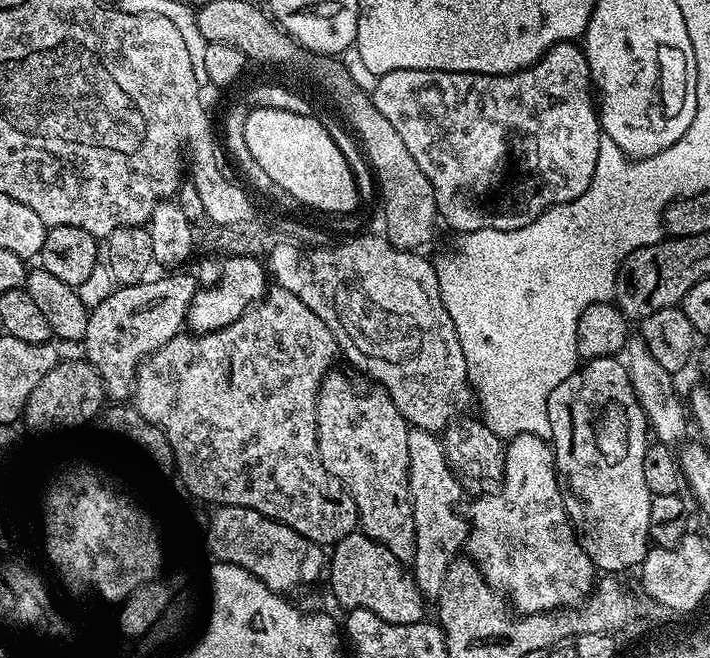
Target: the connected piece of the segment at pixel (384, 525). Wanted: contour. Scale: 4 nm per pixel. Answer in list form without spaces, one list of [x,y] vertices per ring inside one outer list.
[[[333,370],[320,383],[320,397],[316,403],[316,437],[318,438],[318,454],[333,478],[333,481],[344,480],[343,487],[356,505],[358,522],[365,536],[376,540],[394,558],[405,562],[416,558],[416,527],[414,526],[414,510],[412,495],[408,489],[408,433],[410,425],[404,415],[394,406],[390,394],[385,388],[371,386],[367,388],[356,380],[351,380],[344,372]]]

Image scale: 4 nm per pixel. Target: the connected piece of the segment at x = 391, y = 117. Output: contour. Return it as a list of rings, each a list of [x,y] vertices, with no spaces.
[[[565,42],[556,44],[548,49],[535,64],[531,64],[529,68],[521,68],[518,72],[511,72],[505,76],[491,76],[490,74],[482,74],[481,72],[443,72],[442,70],[418,70],[417,68],[403,68],[402,70],[394,70],[387,72],[385,76],[379,77],[375,81],[376,85],[370,88],[370,95],[374,106],[378,106],[378,114],[382,114],[382,118],[386,118],[386,122],[390,122],[390,126],[394,126],[394,130],[398,130],[398,135],[402,137],[402,142],[406,142],[406,150],[410,150],[410,154],[414,158],[414,162],[418,162],[418,166],[422,170],[422,174],[426,174],[426,178],[430,178],[430,186],[434,186],[434,194],[436,195],[436,210],[437,213],[452,228],[457,228],[460,234],[477,232],[478,230],[518,230],[530,226],[530,222],[534,222],[541,216],[547,208],[553,208],[559,204],[566,202],[574,202],[582,194],[586,194],[586,190],[590,186],[590,182],[594,178],[594,166],[598,166],[598,146],[600,145],[600,137],[602,129],[600,127],[600,117],[597,109],[594,107],[594,85],[592,83],[592,75],[590,74],[590,66],[588,60],[584,56],[584,49],[579,43]]]

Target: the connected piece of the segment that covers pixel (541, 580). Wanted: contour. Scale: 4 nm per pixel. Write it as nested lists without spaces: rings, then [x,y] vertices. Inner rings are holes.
[[[522,434],[507,441],[503,484],[491,494],[477,495],[473,499],[476,501],[472,509],[466,512],[470,521],[467,555],[480,567],[488,585],[507,597],[511,607],[525,616],[571,609],[591,593],[598,580],[598,569],[580,543],[573,517],[570,512],[568,516],[568,508],[564,505],[563,495],[562,480],[556,471],[556,453],[551,443],[542,436]]]

